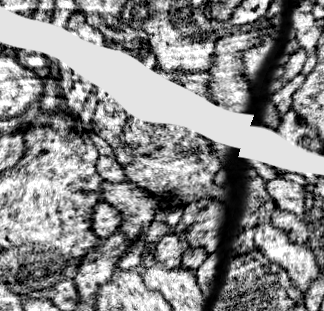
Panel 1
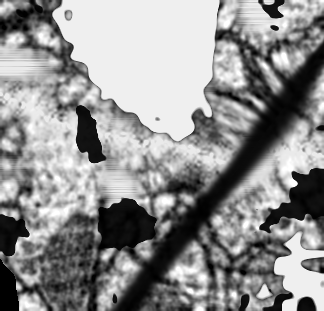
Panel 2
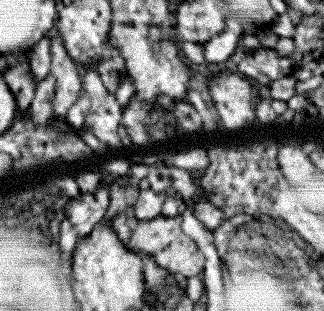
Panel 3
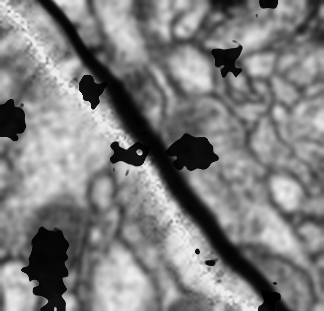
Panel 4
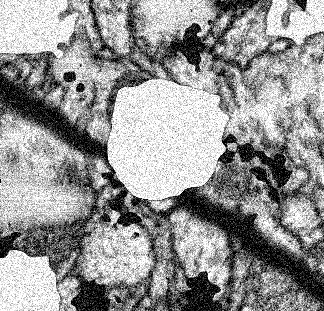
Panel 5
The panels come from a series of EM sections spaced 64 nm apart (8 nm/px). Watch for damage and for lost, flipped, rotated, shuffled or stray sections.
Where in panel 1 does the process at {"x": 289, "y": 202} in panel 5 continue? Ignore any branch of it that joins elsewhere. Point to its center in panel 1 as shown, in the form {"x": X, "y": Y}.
{"x": 290, "y": 194}

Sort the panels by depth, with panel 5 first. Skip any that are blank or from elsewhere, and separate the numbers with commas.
5, 2, 4, 3, 1

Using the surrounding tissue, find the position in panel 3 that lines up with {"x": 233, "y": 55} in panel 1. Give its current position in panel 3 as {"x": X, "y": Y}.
{"x": 213, "y": 92}

